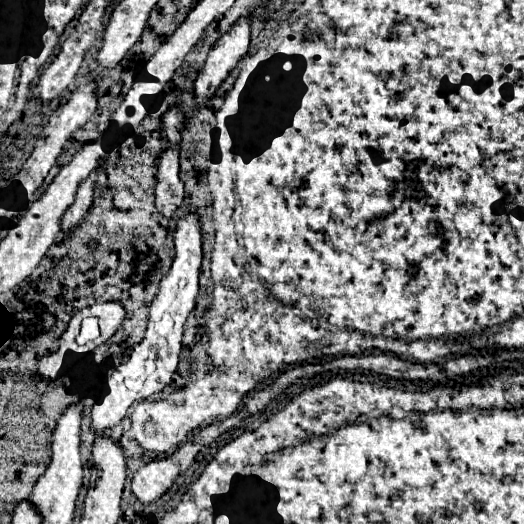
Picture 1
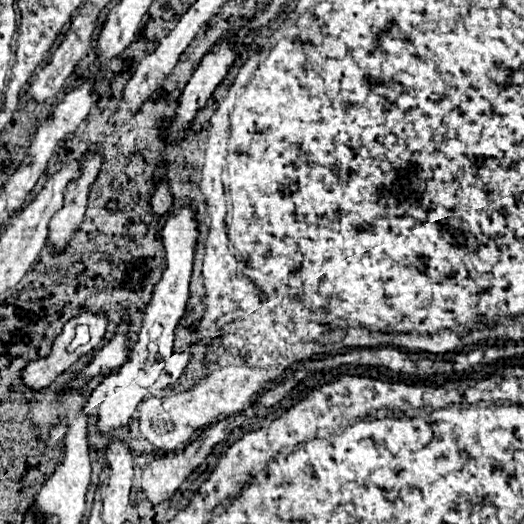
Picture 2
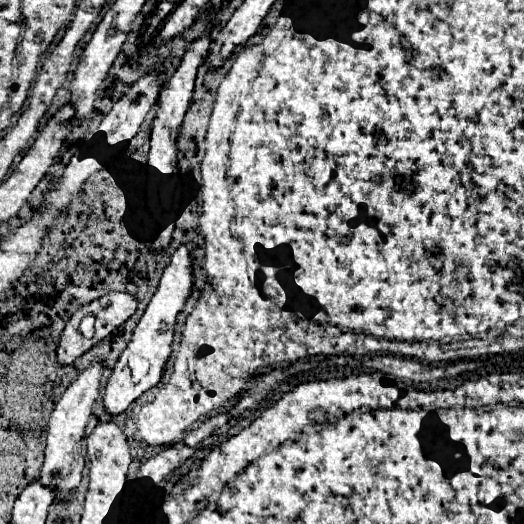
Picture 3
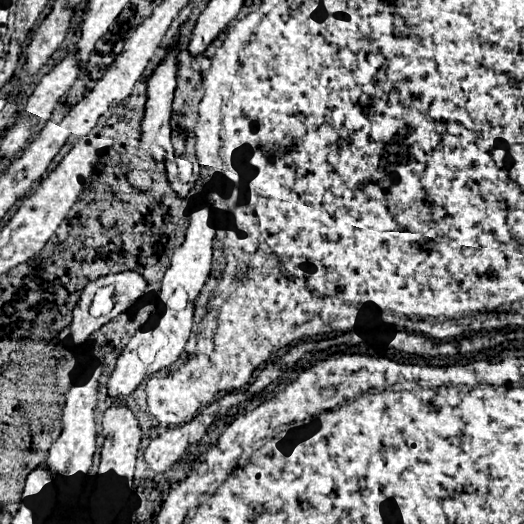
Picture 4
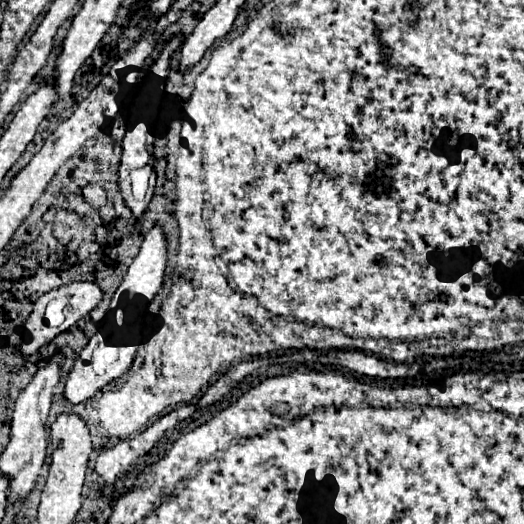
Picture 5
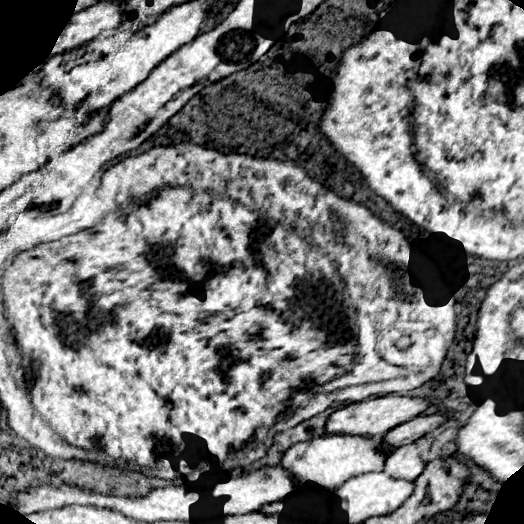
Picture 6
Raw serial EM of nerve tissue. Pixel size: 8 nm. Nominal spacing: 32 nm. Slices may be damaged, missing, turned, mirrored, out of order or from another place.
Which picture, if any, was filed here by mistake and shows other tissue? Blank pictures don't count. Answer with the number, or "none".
6

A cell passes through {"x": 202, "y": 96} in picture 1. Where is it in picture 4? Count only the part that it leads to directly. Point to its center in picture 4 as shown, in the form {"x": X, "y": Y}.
{"x": 226, "y": 5}

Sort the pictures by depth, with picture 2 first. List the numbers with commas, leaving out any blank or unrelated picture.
2, 1, 4, 5, 3

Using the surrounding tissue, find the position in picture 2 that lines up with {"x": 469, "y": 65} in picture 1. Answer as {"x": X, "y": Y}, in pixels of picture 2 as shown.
{"x": 459, "y": 70}

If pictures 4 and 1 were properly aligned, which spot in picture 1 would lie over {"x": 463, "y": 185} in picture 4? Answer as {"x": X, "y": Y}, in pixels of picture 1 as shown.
{"x": 474, "y": 218}

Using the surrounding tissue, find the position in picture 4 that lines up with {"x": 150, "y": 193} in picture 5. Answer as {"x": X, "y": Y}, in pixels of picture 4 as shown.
{"x": 193, "y": 178}

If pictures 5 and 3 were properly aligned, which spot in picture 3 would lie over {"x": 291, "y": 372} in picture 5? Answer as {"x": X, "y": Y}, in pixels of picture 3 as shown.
{"x": 326, "y": 378}

